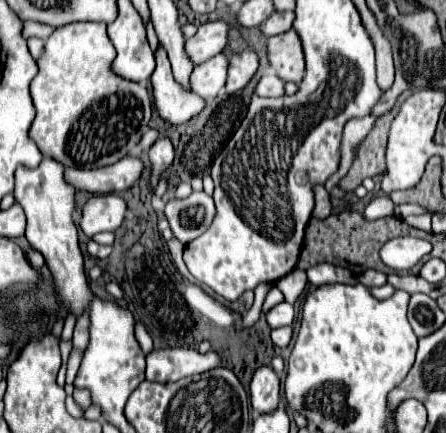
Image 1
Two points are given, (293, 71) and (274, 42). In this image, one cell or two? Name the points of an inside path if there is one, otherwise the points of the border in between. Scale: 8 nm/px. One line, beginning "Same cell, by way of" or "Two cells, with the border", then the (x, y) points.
Same cell, by way of (296, 67)

